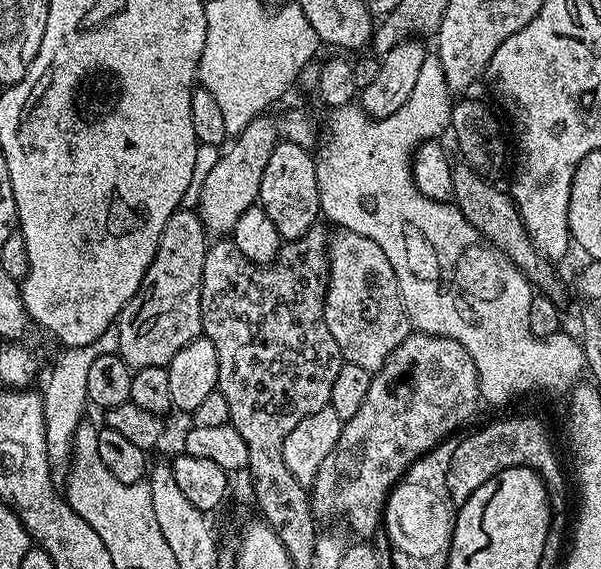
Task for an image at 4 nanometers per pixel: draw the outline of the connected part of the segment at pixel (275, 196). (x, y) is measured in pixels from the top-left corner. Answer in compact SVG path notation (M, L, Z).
M287 141L277 142L270 153L270 161L266 161L266 173L262 173L258 205L266 209L266 217L274 221L274 229L278 229L281 240L297 239L317 226L322 215L320 190L316 160L309 148Z

